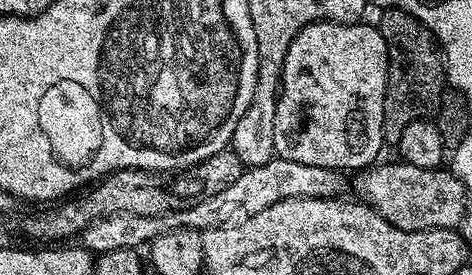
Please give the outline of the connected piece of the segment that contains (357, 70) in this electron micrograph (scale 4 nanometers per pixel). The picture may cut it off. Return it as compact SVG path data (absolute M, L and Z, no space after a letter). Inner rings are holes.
M316 21L307 25L290 43L280 76L280 91L274 111L276 156L294 163L306 163L310 167L367 170L377 160L375 157L379 155L380 148L386 145L384 96L387 82L388 52L386 39L382 39L379 29L359 23L339 25L337 21Z

